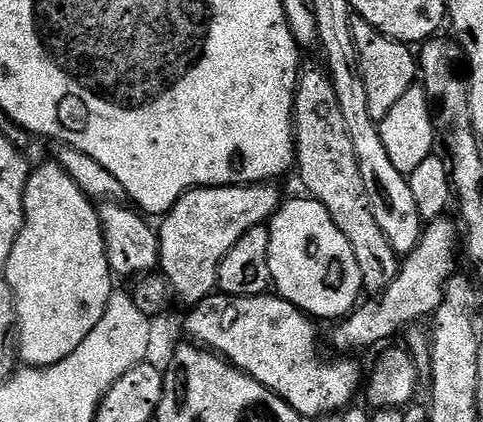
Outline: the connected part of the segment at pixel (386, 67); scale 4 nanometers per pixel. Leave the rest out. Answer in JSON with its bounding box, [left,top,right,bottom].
[353,17,419,123]

